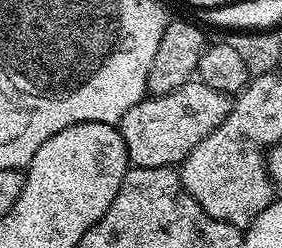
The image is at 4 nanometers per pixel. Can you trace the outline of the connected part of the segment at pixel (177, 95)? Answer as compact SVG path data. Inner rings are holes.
M192 78L187 84L177 86L177 90L169 90L169 94L160 96L148 95L141 102L137 102L126 112L117 125L121 138L125 142L128 161L137 168L170 168L183 163L183 159L201 142L201 138L209 138L221 122L229 114L232 97L221 90L213 90L213 86L204 84L198 78Z

